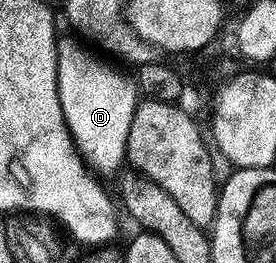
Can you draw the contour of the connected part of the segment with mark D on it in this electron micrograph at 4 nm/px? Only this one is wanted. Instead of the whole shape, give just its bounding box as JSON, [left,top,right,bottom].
[55,38,141,176]

